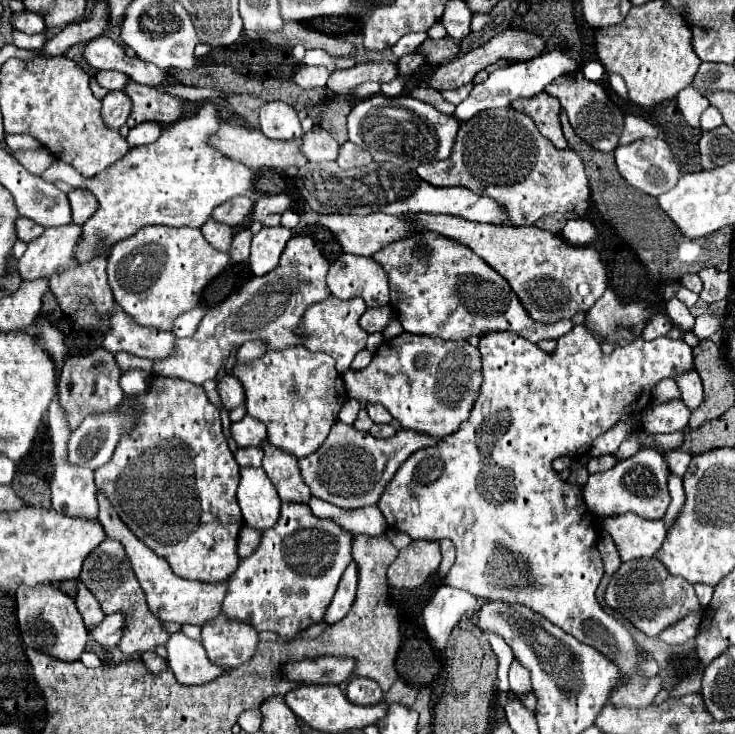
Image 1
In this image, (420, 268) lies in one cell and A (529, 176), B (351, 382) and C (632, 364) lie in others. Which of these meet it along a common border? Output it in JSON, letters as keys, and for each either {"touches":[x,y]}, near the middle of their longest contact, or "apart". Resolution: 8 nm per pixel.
{"A":"apart","B":{"touches":[434,336]},"C":{"touches":[513,332]}}

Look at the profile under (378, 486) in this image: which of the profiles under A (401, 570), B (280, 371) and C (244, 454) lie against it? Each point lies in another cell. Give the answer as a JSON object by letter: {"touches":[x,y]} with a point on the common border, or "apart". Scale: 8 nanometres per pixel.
{"A":"apart","B":{"touches":[321,443]},"C":"apart"}

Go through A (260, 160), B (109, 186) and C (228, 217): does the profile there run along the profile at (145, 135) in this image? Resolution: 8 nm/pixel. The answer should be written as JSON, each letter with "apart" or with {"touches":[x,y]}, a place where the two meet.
{"A":"apart","B":{"touches":[149,143]},"C":"apart"}

